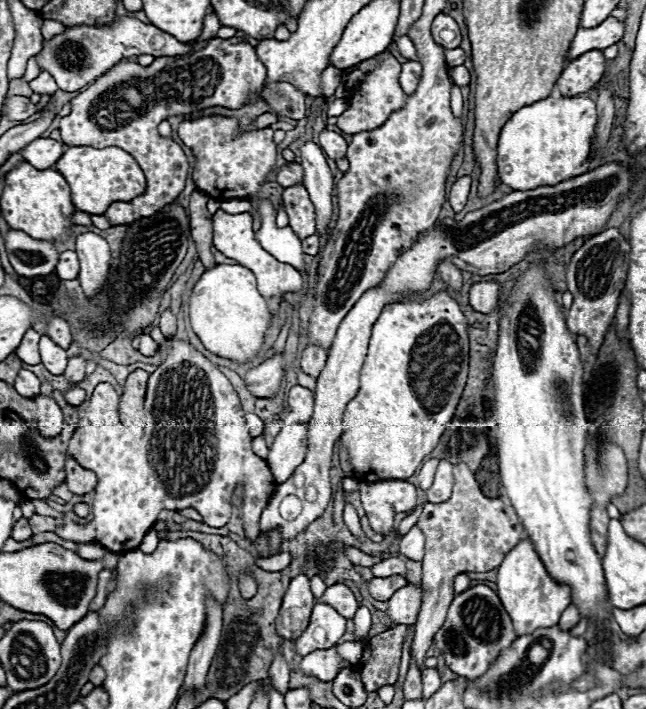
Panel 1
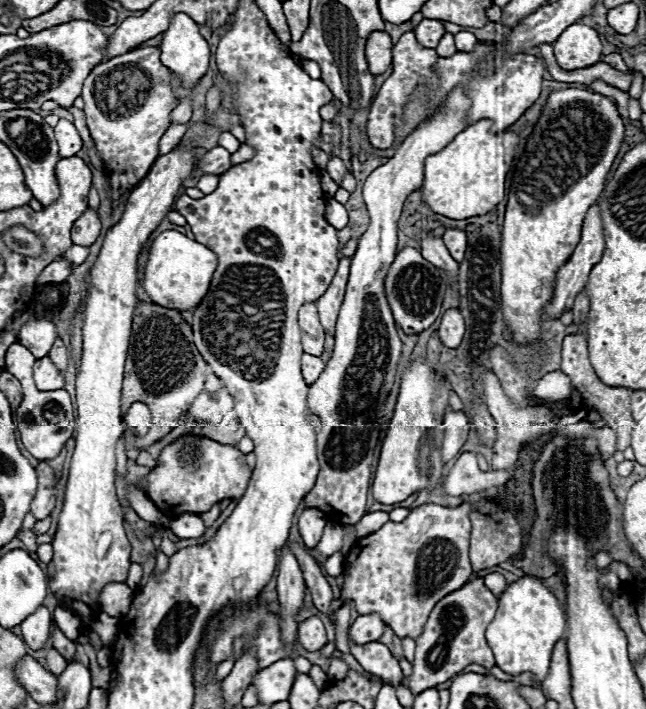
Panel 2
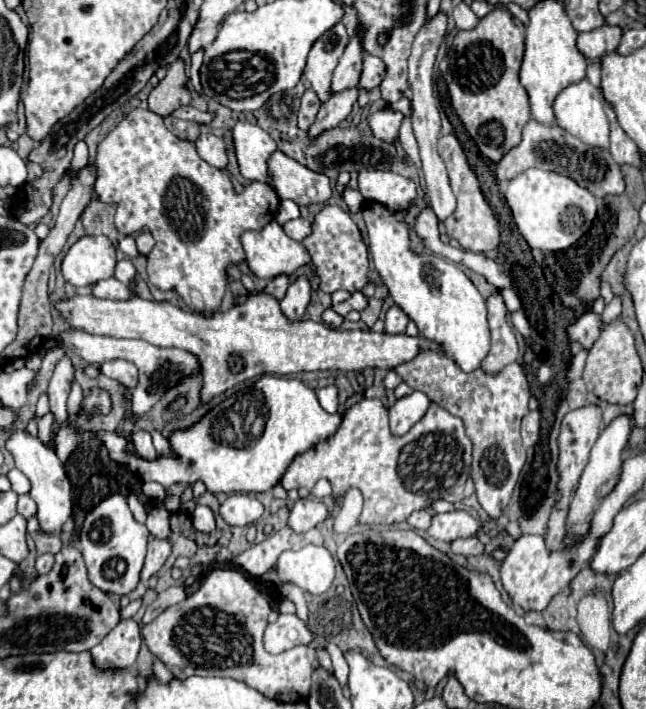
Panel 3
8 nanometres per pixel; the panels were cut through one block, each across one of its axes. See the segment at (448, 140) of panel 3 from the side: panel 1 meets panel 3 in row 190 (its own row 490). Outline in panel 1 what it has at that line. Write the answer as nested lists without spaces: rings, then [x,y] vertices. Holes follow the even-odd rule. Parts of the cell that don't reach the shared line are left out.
[[[456,464],[454,476],[456,484],[450,500],[440,504],[424,504],[416,524],[426,534],[426,556],[422,560],[424,596],[412,640],[412,656],[418,666],[424,664],[426,650],[444,624],[446,610],[454,598],[454,578],[462,572],[490,572],[498,568],[506,552],[524,540],[524,528],[520,526],[512,506],[506,506],[500,498],[484,496],[480,484],[474,478],[474,472],[466,464]]]

